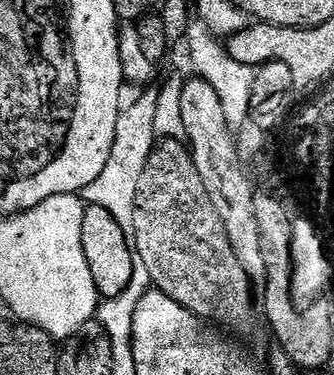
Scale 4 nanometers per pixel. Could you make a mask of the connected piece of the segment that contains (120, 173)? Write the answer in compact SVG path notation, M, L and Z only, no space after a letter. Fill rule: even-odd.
M147 87L138 99L138 102L129 109L119 114L116 122L116 135L111 145L112 154L100 172L92 182L82 191L83 201L91 206L105 208L115 217L127 234L133 225L131 221L132 207L134 205L135 183L140 180L144 172L144 165L147 164L148 156L154 150L158 137L154 130L154 117L158 105L158 88Z

